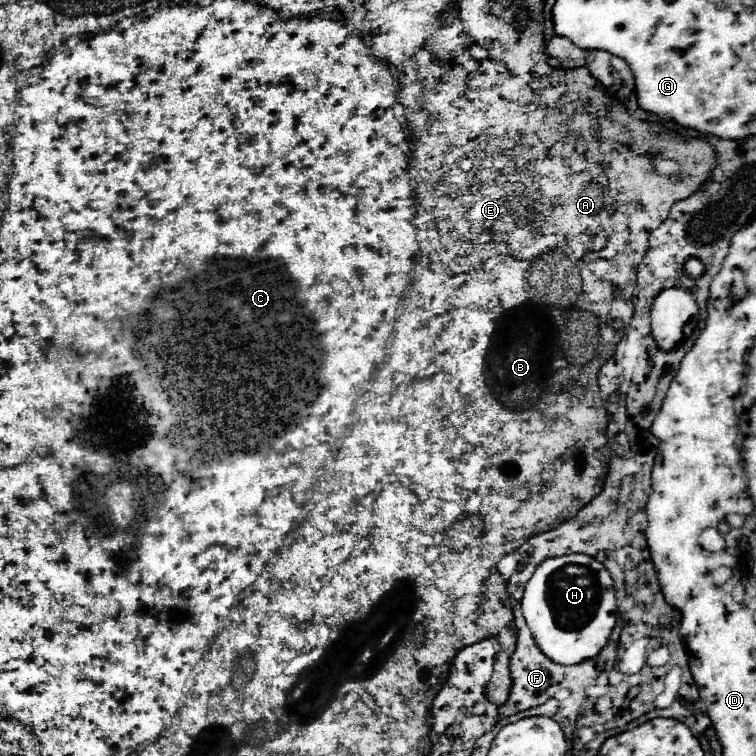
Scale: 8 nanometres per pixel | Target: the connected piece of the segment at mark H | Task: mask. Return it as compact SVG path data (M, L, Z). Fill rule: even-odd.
M567 554L543 560L525 586L521 600L523 616L541 652L557 664L577 664L595 658L607 644L615 626L615 592L603 588L599 576L609 572L587 554Z

